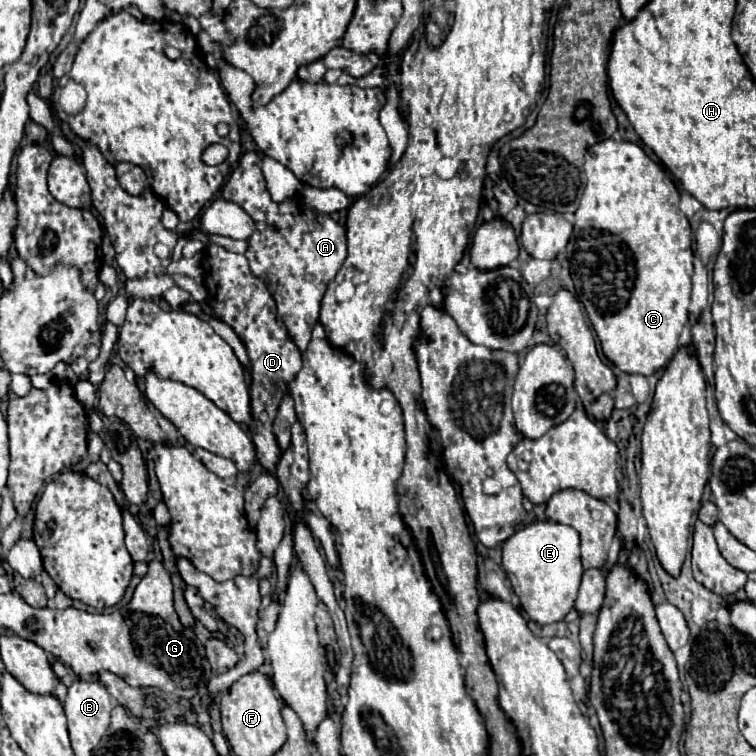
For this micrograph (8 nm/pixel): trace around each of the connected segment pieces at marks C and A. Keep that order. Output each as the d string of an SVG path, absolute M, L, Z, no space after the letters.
M604 140L594 144L584 162L586 186L574 214L576 236L566 246L566 260L576 288L576 298L588 312L590 326L600 338L604 356L624 374L652 376L668 366L680 350L680 332L688 322L690 286L692 301L699 317L710 308L709 275L704 288L694 290L696 268L692 268L692 230L678 212L680 194L666 172L650 162L646 154L632 142Z
M256 150L244 152L238 168L222 188L222 196L240 204L256 220L256 230L248 238L248 264L252 274L268 286L280 318L298 350L304 352L312 340L312 326L320 320L320 304L328 284L347 257L346 228L314 208L298 208L290 200L288 206L272 202L260 174L260 164L262 156Z

